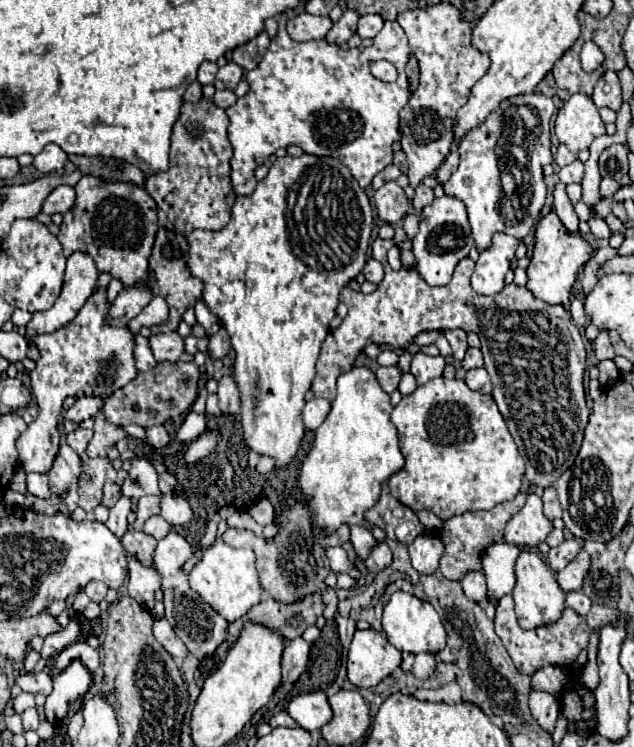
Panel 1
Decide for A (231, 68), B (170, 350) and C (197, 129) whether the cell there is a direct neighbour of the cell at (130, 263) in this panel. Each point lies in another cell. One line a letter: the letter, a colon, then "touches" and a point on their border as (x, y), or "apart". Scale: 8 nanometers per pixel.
A: apart
B: apart
C: touches (150, 196)

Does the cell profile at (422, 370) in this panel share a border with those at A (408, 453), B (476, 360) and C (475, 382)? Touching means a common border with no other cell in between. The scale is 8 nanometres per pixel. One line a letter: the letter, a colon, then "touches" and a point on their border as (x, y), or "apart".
A: touches (430, 379)
B: apart
C: apart

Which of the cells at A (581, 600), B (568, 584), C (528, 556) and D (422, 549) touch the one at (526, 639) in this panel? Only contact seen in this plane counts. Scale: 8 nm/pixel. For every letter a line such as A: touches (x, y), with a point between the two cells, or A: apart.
A: touches (575, 611)
B: apart
C: touches (535, 627)
D: apart

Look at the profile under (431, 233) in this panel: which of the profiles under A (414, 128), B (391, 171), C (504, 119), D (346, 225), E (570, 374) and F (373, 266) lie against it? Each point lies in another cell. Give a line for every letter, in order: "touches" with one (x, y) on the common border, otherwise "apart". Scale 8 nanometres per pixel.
A: apart
B: apart
C: touches (467, 215)
D: apart
E: touches (424, 279)
F: apart

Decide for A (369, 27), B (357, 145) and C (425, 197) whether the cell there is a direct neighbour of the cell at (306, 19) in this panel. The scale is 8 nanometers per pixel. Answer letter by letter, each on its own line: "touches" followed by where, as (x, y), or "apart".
A: apart
B: touches (295, 39)
C: apart

